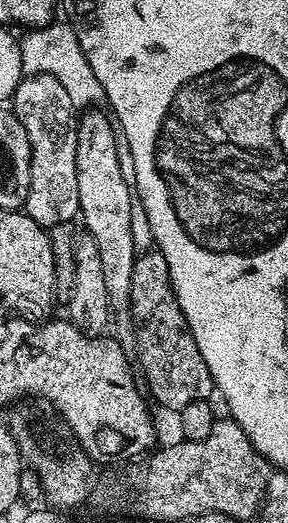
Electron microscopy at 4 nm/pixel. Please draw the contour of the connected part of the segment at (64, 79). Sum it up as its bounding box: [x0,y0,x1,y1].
[19,20,103,108]

